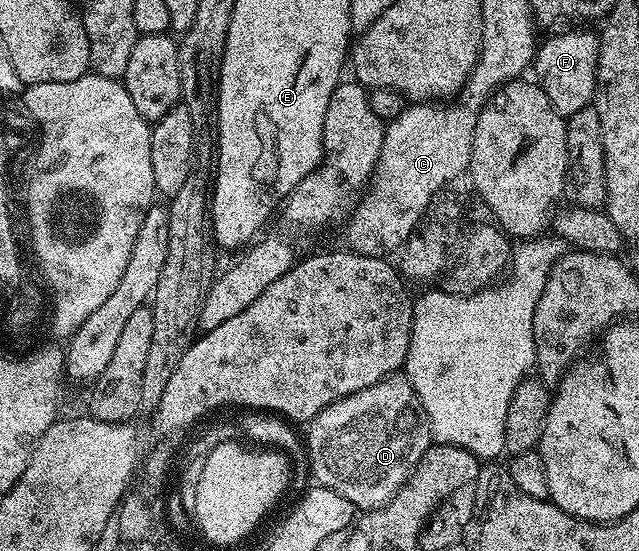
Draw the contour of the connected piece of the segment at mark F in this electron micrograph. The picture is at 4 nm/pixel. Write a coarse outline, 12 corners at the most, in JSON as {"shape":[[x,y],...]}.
{"shape":[[599,39],[538,43],[534,77],[558,114],[592,105]]}

